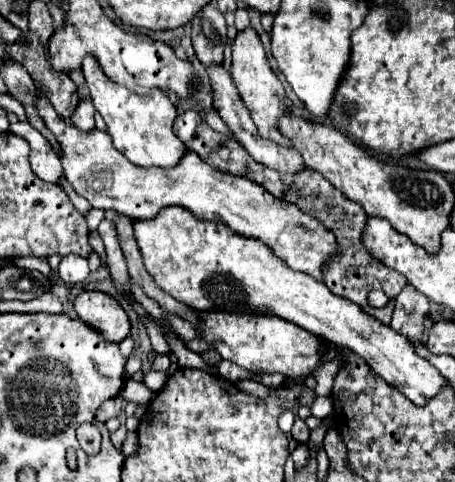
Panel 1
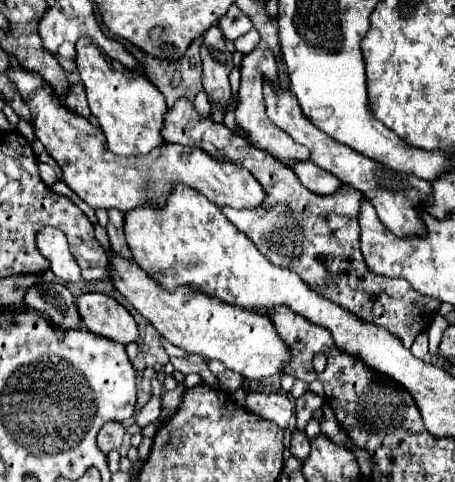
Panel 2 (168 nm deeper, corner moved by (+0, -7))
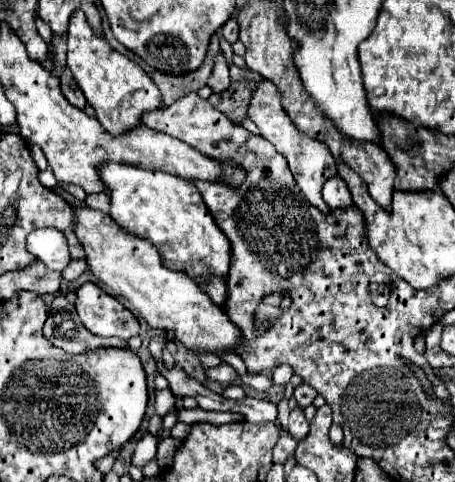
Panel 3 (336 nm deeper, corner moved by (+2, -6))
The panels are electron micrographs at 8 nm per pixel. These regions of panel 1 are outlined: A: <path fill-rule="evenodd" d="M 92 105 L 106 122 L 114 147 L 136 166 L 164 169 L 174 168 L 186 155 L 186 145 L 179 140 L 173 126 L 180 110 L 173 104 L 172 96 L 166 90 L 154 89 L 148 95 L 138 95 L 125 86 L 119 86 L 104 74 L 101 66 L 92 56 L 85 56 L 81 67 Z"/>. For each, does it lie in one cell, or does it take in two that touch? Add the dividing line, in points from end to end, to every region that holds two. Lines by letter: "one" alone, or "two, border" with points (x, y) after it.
A: one

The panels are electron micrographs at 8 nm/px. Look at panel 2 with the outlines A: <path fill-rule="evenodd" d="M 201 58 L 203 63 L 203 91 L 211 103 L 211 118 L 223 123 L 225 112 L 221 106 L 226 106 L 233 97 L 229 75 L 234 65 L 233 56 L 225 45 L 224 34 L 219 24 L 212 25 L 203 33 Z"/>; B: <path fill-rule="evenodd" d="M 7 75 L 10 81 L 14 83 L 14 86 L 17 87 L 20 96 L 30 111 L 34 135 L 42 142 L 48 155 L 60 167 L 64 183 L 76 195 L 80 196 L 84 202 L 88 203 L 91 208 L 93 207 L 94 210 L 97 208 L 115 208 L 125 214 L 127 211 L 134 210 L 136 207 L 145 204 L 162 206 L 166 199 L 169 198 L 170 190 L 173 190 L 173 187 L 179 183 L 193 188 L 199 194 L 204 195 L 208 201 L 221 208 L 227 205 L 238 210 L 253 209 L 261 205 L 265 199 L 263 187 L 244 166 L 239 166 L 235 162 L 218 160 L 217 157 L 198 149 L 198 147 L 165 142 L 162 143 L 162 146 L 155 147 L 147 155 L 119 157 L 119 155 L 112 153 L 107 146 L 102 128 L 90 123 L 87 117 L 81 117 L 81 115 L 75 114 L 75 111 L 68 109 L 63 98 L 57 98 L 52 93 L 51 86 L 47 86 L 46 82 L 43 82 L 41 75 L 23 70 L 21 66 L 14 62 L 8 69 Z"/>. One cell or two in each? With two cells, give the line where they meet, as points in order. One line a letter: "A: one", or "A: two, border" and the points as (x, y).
A: one
B: one

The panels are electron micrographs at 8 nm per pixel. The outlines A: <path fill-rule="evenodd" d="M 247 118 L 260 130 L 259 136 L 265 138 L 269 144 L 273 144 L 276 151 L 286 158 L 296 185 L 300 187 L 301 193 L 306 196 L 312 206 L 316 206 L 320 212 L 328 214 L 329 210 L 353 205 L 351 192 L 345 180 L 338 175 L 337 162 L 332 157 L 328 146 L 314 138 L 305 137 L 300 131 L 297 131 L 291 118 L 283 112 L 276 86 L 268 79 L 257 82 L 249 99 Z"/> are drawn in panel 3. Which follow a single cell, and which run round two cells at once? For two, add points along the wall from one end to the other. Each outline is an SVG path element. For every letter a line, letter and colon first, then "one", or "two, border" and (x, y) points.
A: two, border (337, 173), (332, 175), (321, 186), (321, 197), (329, 209)

